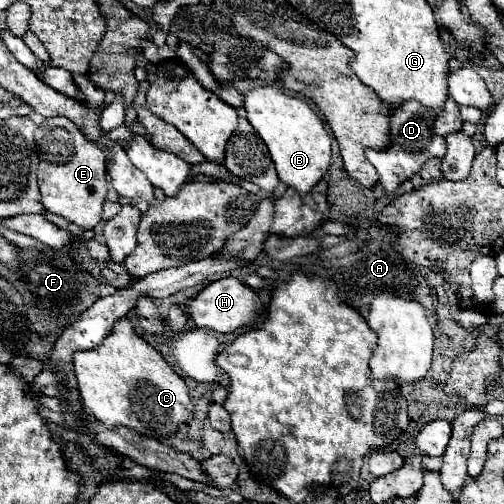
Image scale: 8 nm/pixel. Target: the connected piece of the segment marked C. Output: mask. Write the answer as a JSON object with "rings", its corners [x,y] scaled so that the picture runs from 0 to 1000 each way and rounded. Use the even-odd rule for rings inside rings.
{"rings":[[[244,627],[228,635],[220,663],[200,687],[145,702],[149,746],[165,790],[165,813],[212,849],[252,845],[300,869],[343,861],[355,841],[383,829],[383,802],[363,750],[323,714],[323,706],[280,667],[268,663],[264,639]]]}

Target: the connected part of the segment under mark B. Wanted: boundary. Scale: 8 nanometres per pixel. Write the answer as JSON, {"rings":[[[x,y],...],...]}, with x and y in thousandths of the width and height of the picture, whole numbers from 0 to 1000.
{"rings":[[[506,171],[482,187],[482,218],[494,246],[530,286],[554,357],[585,373],[593,385],[617,381],[617,373],[641,353],[657,321],[657,270],[637,230],[597,194],[573,190],[542,171]]]}

